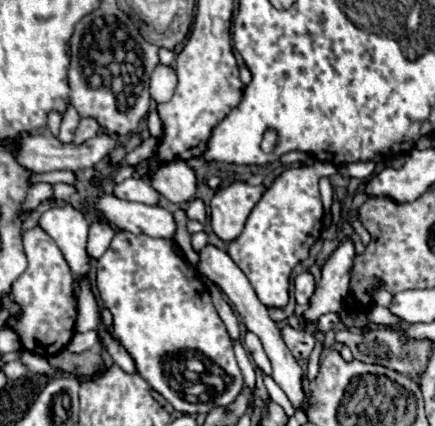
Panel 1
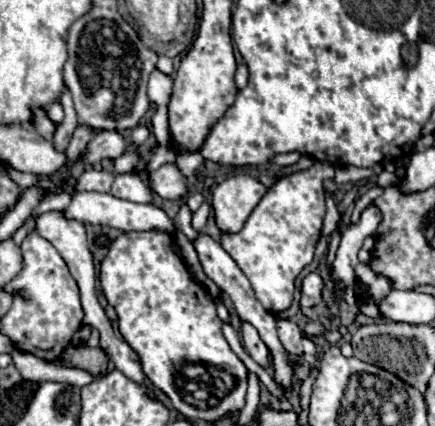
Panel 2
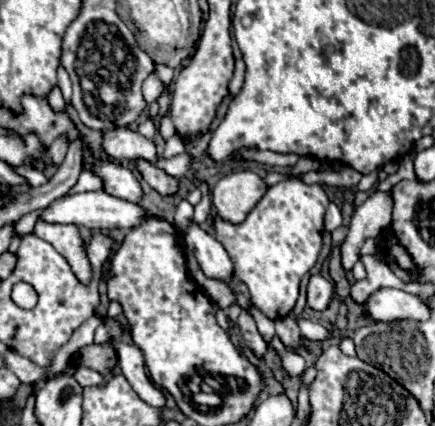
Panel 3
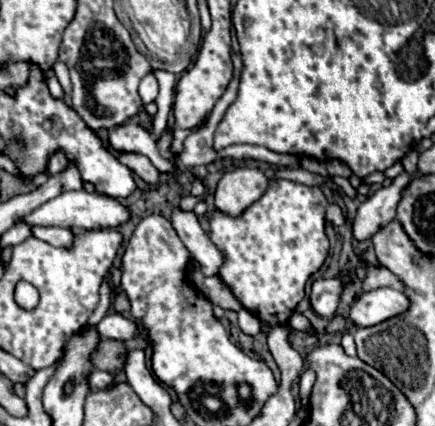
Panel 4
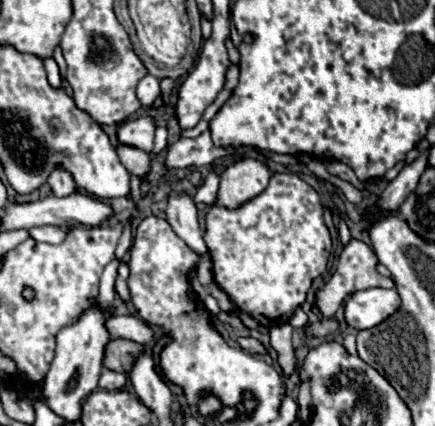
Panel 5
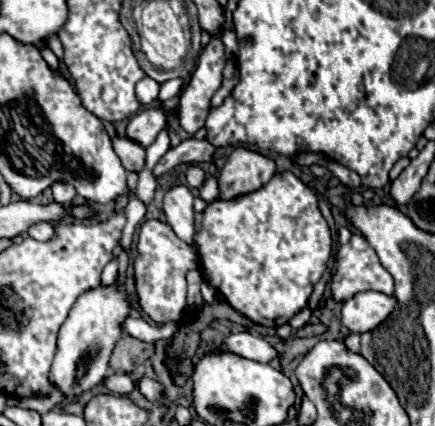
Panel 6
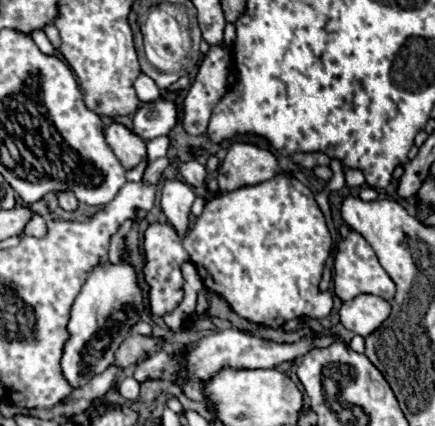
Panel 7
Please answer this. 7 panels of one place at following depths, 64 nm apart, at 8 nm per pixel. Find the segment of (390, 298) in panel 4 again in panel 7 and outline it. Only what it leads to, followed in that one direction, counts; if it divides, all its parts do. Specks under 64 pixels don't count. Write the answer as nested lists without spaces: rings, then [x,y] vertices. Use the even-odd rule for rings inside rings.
[[[360,294],[350,302],[344,302],[340,308],[340,322],[344,328],[370,336],[390,314],[390,304],[372,294]]]

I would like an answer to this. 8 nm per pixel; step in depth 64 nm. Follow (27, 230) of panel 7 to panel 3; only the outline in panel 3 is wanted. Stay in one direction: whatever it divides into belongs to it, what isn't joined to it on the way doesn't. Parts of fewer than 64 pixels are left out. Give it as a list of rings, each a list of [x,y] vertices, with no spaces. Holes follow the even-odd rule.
[[[38,220],[34,234],[46,242],[50,242],[62,256],[68,258],[72,272],[80,282],[90,282],[90,262],[84,254],[84,240],[76,226],[72,224],[48,224]]]

